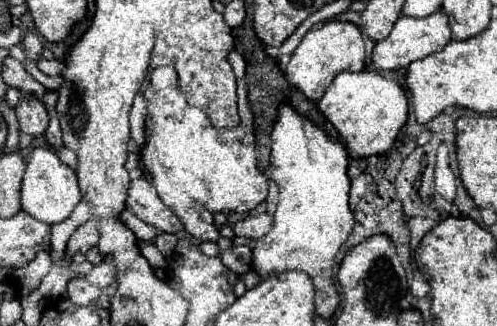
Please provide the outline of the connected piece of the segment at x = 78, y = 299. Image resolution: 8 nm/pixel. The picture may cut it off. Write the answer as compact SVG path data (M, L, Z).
M75 277L69 281L69 287L67 287L67 295L75 305L87 305L91 301L97 301L101 293L103 289L91 285L87 277Z

